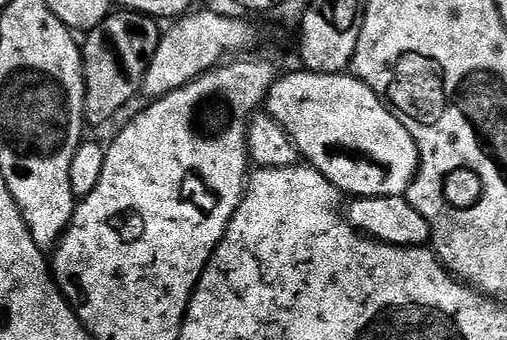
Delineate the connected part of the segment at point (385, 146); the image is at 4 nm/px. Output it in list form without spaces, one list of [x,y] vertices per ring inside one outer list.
[[[299,68],[296,74],[280,73],[278,77],[276,77],[275,83],[269,88],[265,110],[266,113],[273,116],[273,120],[277,120],[277,124],[281,124],[281,128],[285,128],[285,132],[291,137],[291,141],[295,143],[296,151],[298,151],[302,157],[304,154],[304,156],[307,157],[304,159],[306,159],[310,165],[319,169],[344,195],[358,196],[361,198],[365,196],[397,196],[398,198],[402,198],[406,195],[407,189],[411,187],[415,173],[419,171],[417,144],[413,140],[409,128],[405,128],[405,124],[399,119],[398,114],[396,114],[379,95],[374,94],[360,78],[356,78],[350,73],[320,74],[318,70],[308,70],[306,68]]]

